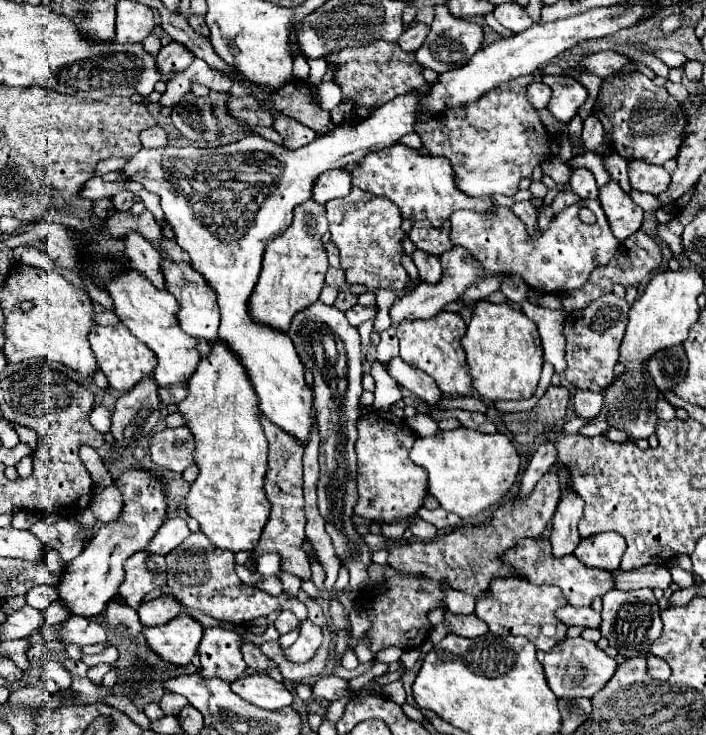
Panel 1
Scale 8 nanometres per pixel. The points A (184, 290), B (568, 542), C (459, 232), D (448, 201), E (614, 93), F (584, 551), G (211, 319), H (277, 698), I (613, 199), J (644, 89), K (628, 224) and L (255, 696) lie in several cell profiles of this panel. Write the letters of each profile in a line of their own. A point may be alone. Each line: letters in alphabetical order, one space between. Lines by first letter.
A G
B
C
D
E J
F
H L
I K

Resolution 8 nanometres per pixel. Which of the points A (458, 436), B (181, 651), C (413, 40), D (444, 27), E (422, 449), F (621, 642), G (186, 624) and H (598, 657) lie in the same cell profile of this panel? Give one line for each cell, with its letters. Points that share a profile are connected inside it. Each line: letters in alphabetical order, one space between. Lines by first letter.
A E
B G
C
D
F
H

